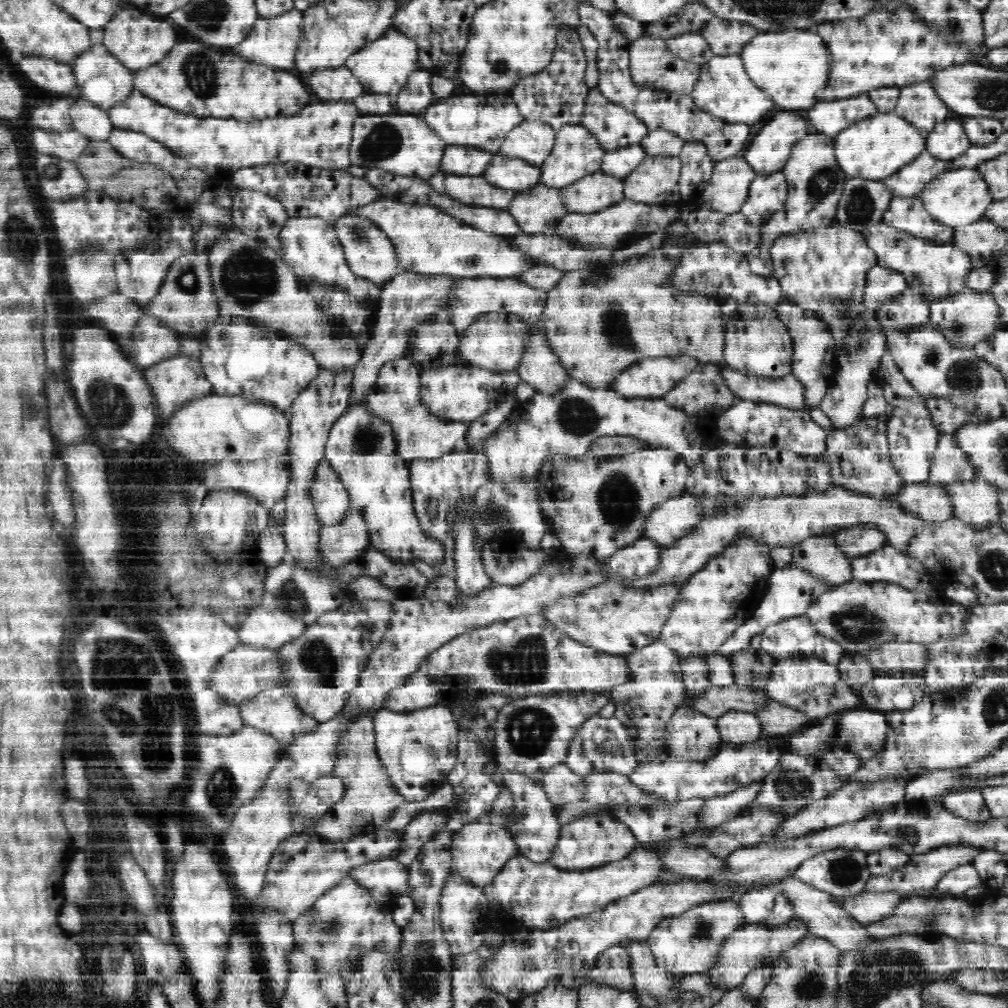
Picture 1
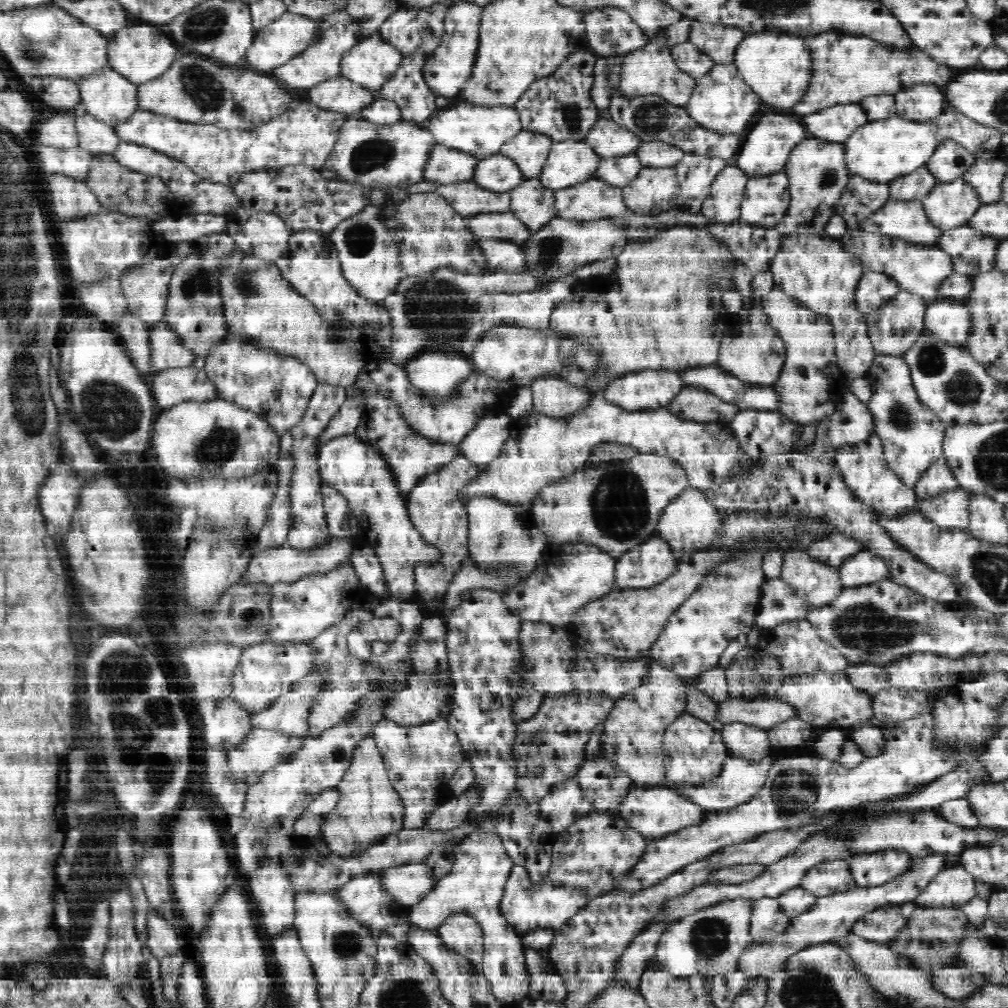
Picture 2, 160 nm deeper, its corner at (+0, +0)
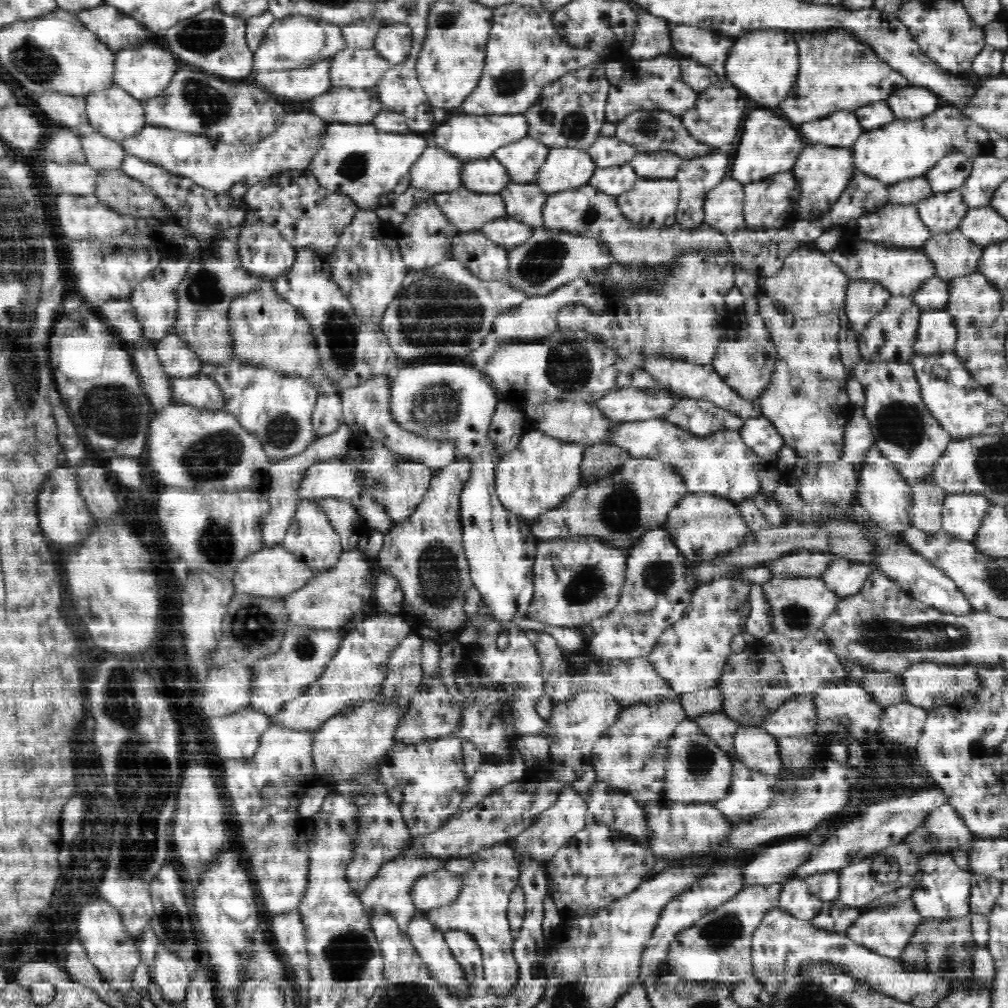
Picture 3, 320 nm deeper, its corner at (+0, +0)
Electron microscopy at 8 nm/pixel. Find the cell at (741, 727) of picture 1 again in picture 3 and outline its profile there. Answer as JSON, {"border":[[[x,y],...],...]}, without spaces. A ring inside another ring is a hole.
{"border":[[[739,726],[732,744],[735,756],[752,770],[777,777],[778,770],[784,768],[777,738],[762,728]]]}

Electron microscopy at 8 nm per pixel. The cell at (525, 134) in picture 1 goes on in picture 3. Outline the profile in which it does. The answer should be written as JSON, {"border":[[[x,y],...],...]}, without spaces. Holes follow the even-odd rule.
{"border":[[[528,134],[495,150],[493,157],[508,170],[511,182],[534,183],[549,152],[549,146]]]}

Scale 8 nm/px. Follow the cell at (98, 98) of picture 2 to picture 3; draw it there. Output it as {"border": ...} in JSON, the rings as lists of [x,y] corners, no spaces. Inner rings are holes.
{"border":[[[117,83],[92,91],[85,101],[90,126],[120,143],[137,133],[145,123],[143,102]]]}

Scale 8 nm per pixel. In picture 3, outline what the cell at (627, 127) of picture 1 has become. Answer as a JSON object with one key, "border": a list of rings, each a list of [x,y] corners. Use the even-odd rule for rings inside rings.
{"border":[[[602,134],[595,139],[592,146],[589,146],[586,151],[597,163],[597,168],[629,163],[637,153],[633,144],[622,142],[615,135]]]}

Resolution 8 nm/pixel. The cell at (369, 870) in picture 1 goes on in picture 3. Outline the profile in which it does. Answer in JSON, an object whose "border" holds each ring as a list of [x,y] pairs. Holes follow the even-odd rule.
{"border":[[[438,870],[422,874],[411,884],[410,896],[418,912],[430,910],[431,907],[451,903],[458,895],[460,876],[448,870]]]}

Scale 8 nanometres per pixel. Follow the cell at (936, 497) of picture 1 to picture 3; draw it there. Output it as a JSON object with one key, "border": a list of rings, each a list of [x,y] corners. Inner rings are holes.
{"border":[[[947,494],[942,504],[942,528],[958,539],[973,542],[991,502],[983,494]]]}

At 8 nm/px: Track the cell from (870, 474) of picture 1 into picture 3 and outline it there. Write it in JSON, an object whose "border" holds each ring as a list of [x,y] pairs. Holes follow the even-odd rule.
{"border":[[[874,444],[864,455],[864,460],[859,466],[857,483],[855,484],[855,496],[857,502],[862,505],[877,526],[891,532],[906,530],[912,520],[913,492],[908,481],[900,475],[898,469],[878,451]]]}

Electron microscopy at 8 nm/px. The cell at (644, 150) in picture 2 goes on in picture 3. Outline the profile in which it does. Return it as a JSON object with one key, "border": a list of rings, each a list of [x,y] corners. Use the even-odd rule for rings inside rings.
{"border":[[[662,150],[637,152],[629,163],[636,170],[638,178],[674,179],[683,159],[668,150]]]}

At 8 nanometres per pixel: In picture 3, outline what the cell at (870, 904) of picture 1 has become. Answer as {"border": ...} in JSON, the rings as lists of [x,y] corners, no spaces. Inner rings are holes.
{"border":[[[898,902],[898,906],[876,906],[862,913],[845,934],[858,945],[874,950],[876,954],[898,959],[906,948],[906,942],[910,942],[910,934],[914,934],[914,930],[918,929],[918,922],[922,920],[912,902]]]}

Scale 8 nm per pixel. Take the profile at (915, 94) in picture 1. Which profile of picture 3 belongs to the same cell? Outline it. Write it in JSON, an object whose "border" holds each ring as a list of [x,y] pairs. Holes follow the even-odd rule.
{"border":[[[908,86],[893,92],[885,103],[892,109],[895,119],[919,120],[942,106],[939,95],[924,86]]]}

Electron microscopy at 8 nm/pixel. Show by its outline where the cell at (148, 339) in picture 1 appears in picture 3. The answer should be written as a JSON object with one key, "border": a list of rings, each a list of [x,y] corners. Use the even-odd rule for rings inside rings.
{"border":[[[173,332],[156,342],[155,350],[160,364],[171,378],[191,378],[201,375],[202,361]]]}

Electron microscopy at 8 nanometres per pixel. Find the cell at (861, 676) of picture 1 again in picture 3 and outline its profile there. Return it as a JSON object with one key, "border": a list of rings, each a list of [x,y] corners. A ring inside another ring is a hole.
{"border":[[[867,671],[861,684],[880,706],[888,707],[892,703],[906,701],[900,676],[890,671]]]}

